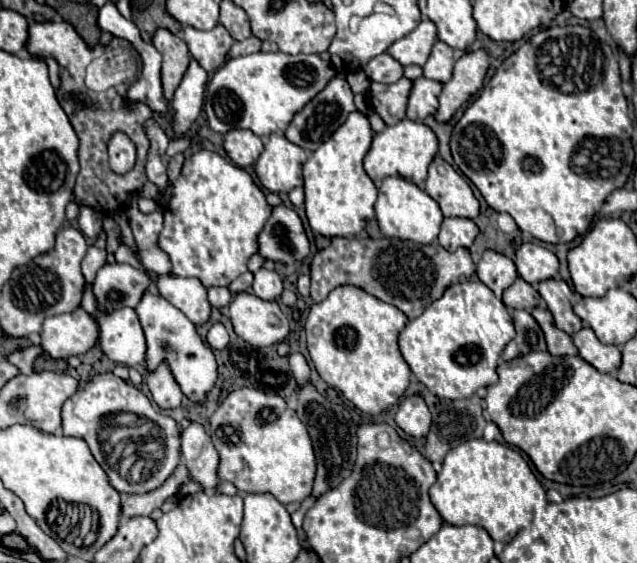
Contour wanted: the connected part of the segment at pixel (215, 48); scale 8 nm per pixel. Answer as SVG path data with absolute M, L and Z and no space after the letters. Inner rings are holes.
M216 25L210 31L198 31L194 27L186 27L184 41L190 49L190 55L206 71L216 71L226 61L226 55L234 43L224 25Z

